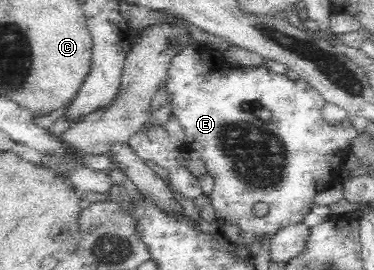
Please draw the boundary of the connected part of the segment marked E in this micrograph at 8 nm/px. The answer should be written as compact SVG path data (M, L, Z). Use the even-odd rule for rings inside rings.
M190 35L186 38L186 45L175 53L174 58L172 58L171 66L167 71L166 77L163 82L160 83L160 87L166 88L170 100L168 104L170 106L170 117L174 117L175 120L182 126L184 130L186 139L182 142L180 147L181 150L196 150L200 154L200 158L204 160L206 167L206 172L214 178L214 187L212 194L208 196L210 198L210 204L214 208L215 220L221 222L221 224L230 223L230 226L234 227L238 231L238 237L235 240L237 246L246 247L250 244L254 244L256 240L264 240L266 236L272 238L275 232L281 230L281 228L292 227L294 225L300 224L306 216L310 214L310 210L314 208L314 198L316 194L320 194L322 190L326 190L332 184L340 182L340 174L344 162L351 152L352 140L356 138L358 132L351 125L349 119L344 119L342 122L336 125L330 125L326 122L325 117L322 116L321 111L324 107L324 98L306 83L304 80L296 80L296 82L287 78L284 74L276 74L276 72L271 72L265 66L263 68L246 68L242 70L241 66L231 64L226 60L226 56L222 55L222 50L216 51L213 49L208 49L200 45L195 39L192 39ZM262 110L270 112L270 118L268 120L261 120L257 114L260 114ZM257 202L265 202L270 207L270 212L266 216L256 216L253 212L254 205Z

